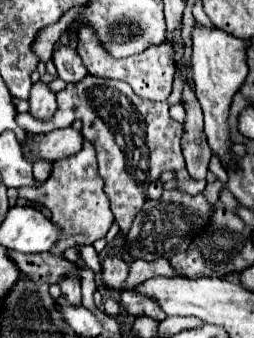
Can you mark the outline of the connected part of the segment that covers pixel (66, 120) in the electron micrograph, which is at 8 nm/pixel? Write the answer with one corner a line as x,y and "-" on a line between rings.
86,76
80,84
66,86
62,92
56,94
58,98
58,110
50,120
38,120
32,114
18,114
16,120
18,124
28,132
28,134
48,134
56,128
70,126
74,120
84,122
84,138
92,142
96,150
96,160
98,160
98,174
104,180
104,192
110,200
110,208
114,214
114,220
120,224
122,232
128,232
128,224
132,224
136,212
146,202
146,188
150,182
156,182
158,176
164,170
180,170
184,168
184,158
180,150
180,136
182,136
182,124
172,120
168,116
170,106
166,102
150,102
150,100
140,100
128,84
120,80
104,80
104,78
94,78

